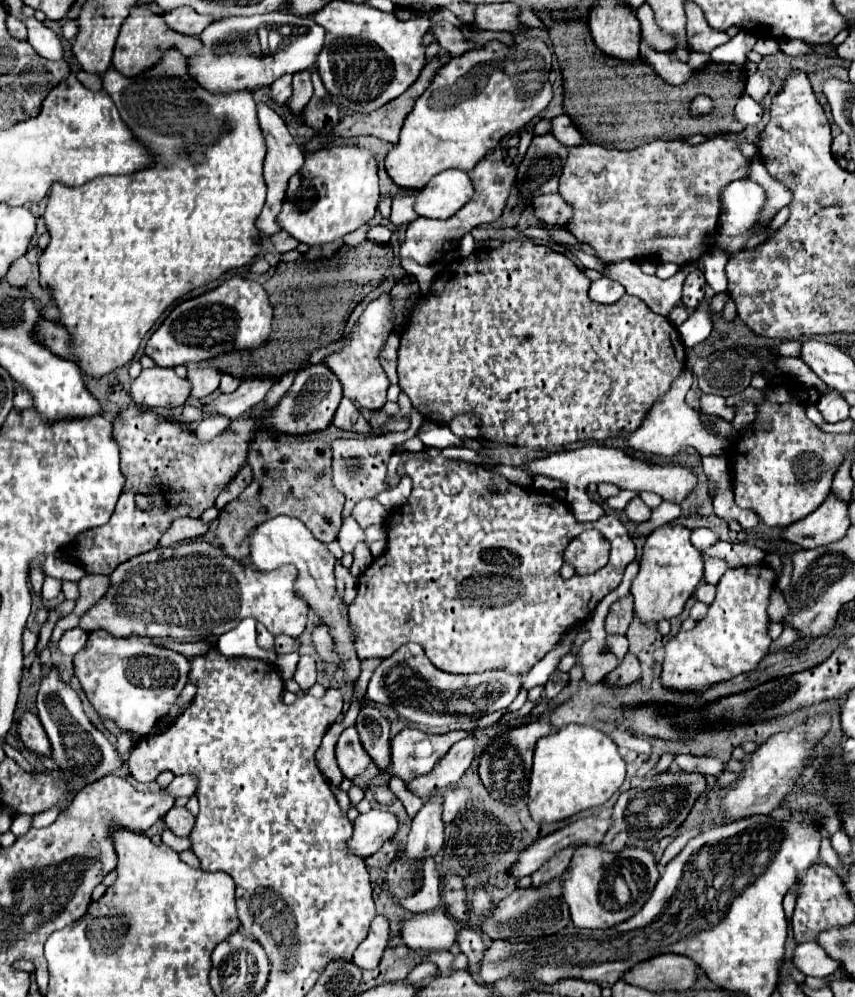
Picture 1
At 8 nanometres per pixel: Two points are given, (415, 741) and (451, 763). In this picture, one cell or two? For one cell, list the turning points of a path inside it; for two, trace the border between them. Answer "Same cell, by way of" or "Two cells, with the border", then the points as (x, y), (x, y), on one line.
Two cells, with the border (407, 785), (410, 785), (415, 779), (419, 779), (420, 776), (432, 773), (436, 764), (448, 753), (448, 750), (456, 742), (466, 738)

